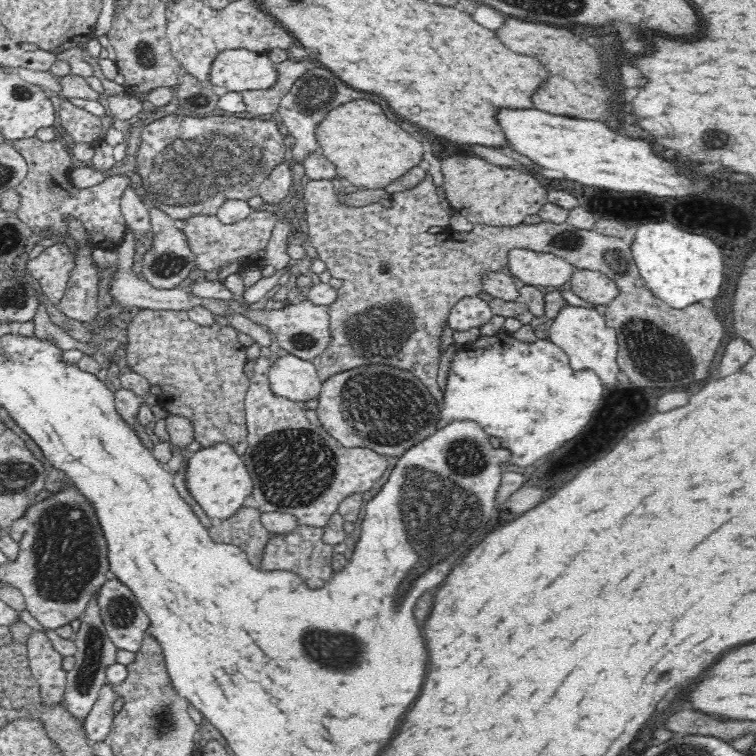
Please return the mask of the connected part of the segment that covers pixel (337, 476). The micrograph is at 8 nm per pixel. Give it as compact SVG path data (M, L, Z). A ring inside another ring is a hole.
M264 355L255 360L254 376L249 380L244 403L245 420L250 436L247 450L242 454L246 468L254 483L252 498L264 512L282 512L295 515L302 525L326 527L334 515L339 514L341 502L350 495L366 492L382 478L389 468L389 460L368 448L344 448L330 436L322 425L308 421L304 405L288 399L279 399L269 388L269 371L272 363Z

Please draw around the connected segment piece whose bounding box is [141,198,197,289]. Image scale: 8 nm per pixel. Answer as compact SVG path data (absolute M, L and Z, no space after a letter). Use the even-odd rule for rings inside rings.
M143 201L148 206L148 216L150 217L150 231L152 231L152 247L148 250L142 260L141 272L144 280L148 281L154 288L157 289L171 289L180 287L183 280L186 280L190 273L197 269L196 259L197 254L191 249L185 232L180 228L180 223L168 216L163 210L156 208L156 206L148 205L147 201Z

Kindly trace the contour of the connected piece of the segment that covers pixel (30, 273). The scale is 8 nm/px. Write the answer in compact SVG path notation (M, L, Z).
M66 243L54 244L27 262L26 278L40 284L42 292L52 303L58 302L68 290L67 284L76 268L74 253Z

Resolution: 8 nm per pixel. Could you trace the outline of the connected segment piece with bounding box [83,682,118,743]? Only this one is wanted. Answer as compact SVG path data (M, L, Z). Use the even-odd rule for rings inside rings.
M110 682L102 684L97 703L94 704L83 724L87 738L91 743L104 741L110 734L114 718L112 706L117 698L114 686Z

